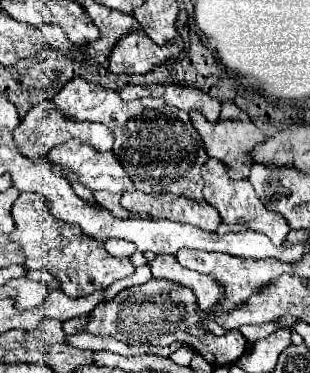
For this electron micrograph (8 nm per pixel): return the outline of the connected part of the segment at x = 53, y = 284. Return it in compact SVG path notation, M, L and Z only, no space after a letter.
M45 269L29 271L29 273L27 273L27 277L29 277L29 279L35 279L35 281L45 283L45 285L47 285L47 289L57 289L57 287L59 287L59 285L57 285L57 279L55 279L49 271L45 271Z

